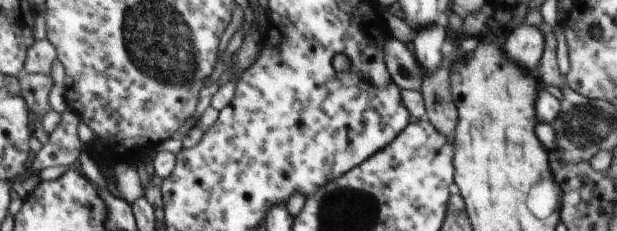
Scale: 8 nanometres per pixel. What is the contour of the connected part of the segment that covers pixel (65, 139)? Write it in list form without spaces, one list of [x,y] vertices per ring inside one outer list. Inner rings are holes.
[[[69,107],[62,113],[62,121],[52,133],[49,141],[32,161],[32,172],[42,172],[54,166],[76,166],[84,142],[78,136],[80,117]]]

